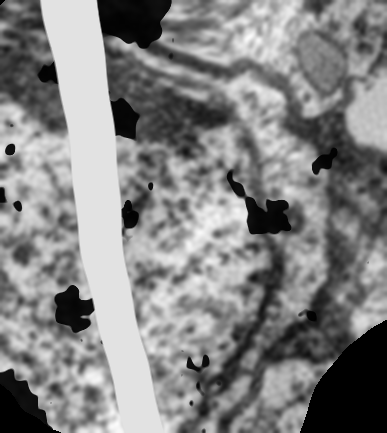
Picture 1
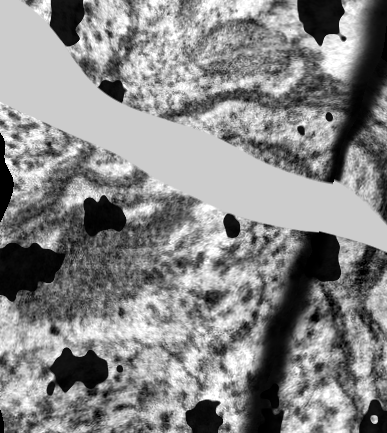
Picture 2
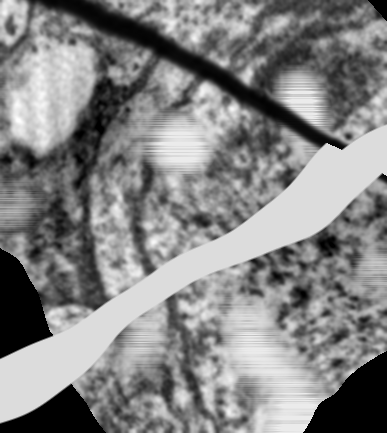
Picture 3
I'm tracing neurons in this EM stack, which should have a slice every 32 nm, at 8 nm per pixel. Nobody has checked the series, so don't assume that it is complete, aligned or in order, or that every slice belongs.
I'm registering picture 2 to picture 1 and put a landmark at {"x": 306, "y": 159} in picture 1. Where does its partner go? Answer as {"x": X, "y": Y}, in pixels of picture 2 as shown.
{"x": 315, "y": 119}

